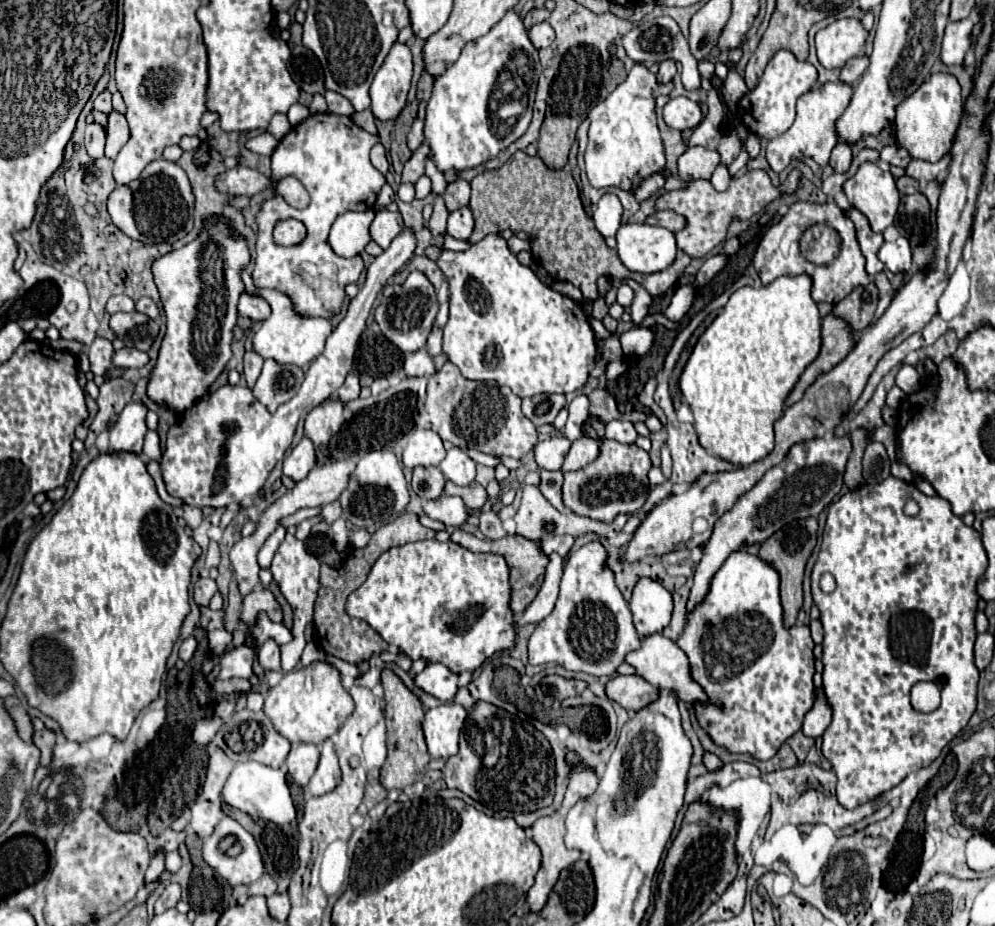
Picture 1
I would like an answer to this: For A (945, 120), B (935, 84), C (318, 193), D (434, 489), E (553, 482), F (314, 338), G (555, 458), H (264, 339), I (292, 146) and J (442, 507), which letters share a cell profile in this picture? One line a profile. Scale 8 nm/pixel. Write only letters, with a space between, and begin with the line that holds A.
A B
C I
D
E
F H
G
J

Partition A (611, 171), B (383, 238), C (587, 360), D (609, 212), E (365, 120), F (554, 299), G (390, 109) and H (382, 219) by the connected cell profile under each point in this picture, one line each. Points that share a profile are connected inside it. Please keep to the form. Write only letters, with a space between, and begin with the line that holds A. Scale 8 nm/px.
A
B H
C F
D
E
G

